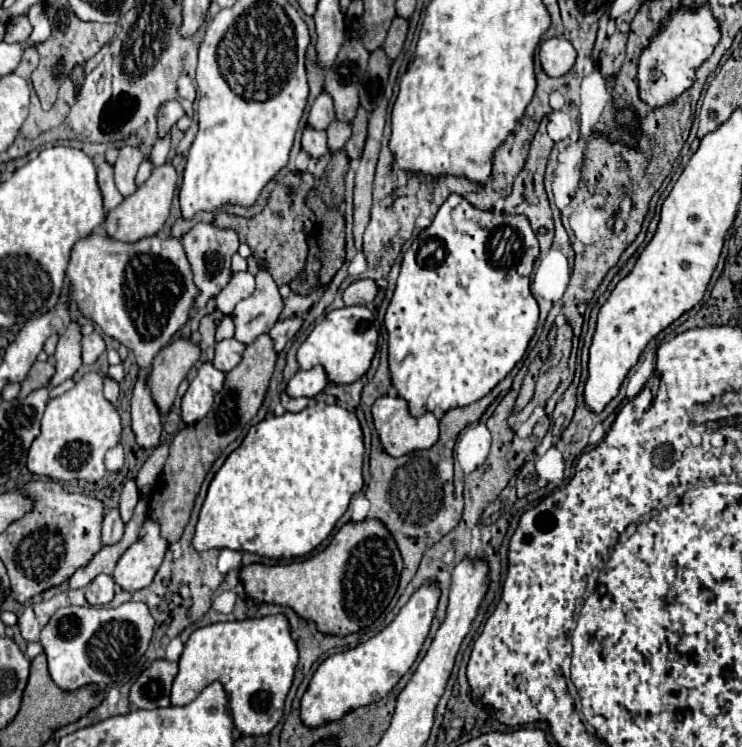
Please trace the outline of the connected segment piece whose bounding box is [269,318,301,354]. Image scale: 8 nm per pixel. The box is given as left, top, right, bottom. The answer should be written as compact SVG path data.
M289 318L289 320L283 320L283 322L277 322L271 330L269 330L269 338L273 340L273 346L275 346L275 352L279 354L285 344L295 336L295 332L301 328L301 318Z

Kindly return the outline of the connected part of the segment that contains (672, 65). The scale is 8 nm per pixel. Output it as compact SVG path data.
M701 6L699 10L681 8L669 16L663 30L641 54L637 74L641 100L645 100L651 108L657 108L673 102L679 94L683 94L695 82L695 70L711 56L719 36L719 24L713 18L709 6Z

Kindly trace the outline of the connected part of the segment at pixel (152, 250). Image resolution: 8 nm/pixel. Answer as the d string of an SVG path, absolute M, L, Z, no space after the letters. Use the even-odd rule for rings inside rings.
M95 230L91 236L75 244L67 278L71 282L71 300L77 302L79 310L89 316L103 334L123 342L135 354L141 372L131 400L131 428L141 448L149 450L159 446L163 430L161 414L149 394L145 378L155 354L187 322L197 296L181 240L149 236L135 244L127 244L103 236L103 230Z

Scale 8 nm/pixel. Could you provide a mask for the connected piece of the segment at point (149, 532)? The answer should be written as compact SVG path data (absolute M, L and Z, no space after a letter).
M147 518L139 532L139 540L127 548L115 566L115 584L127 592L137 592L149 586L163 562L165 550L167 540L161 536L159 524Z

